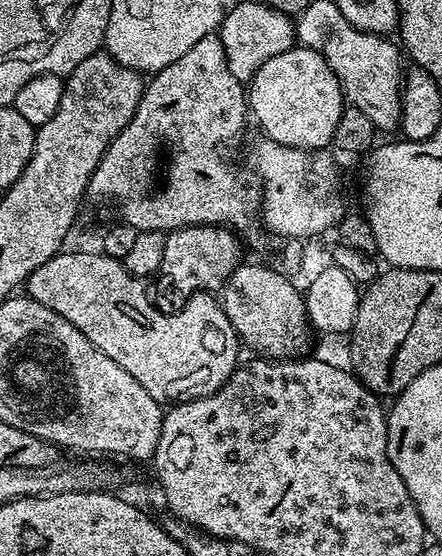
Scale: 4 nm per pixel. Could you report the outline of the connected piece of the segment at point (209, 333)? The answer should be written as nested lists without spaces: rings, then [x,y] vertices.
[[[61,250],[54,258],[42,262],[34,274],[26,281],[26,295],[34,302],[42,302],[50,310],[62,314],[66,322],[78,326],[106,358],[114,358],[150,398],[162,406],[185,404],[198,398],[214,394],[237,371],[236,359],[242,353],[242,341],[237,336],[230,318],[226,318],[223,303],[211,292],[194,292],[177,312],[159,312],[148,301],[145,281],[139,276],[131,276],[121,261],[104,255],[99,250],[93,252],[68,252]]]

